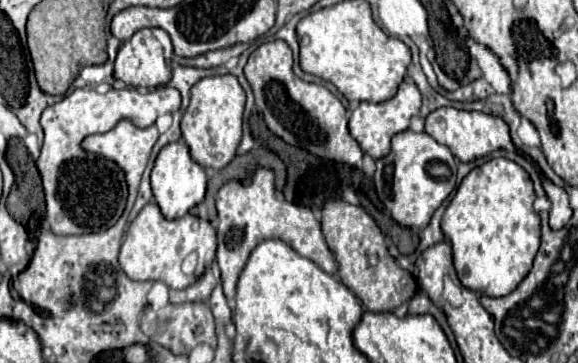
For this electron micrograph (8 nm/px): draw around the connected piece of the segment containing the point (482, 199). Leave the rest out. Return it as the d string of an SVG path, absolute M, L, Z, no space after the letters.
M507 158L489 160L483 166L473 168L463 178L455 196L445 208L445 214L441 218L441 230L445 238L451 242L457 278L465 288L481 292L491 298L501 298L511 294L523 282L523 278L529 274L533 266L533 258L539 250L539 236L541 236L539 214L533 210L533 200L535 192L529 174L519 164Z

